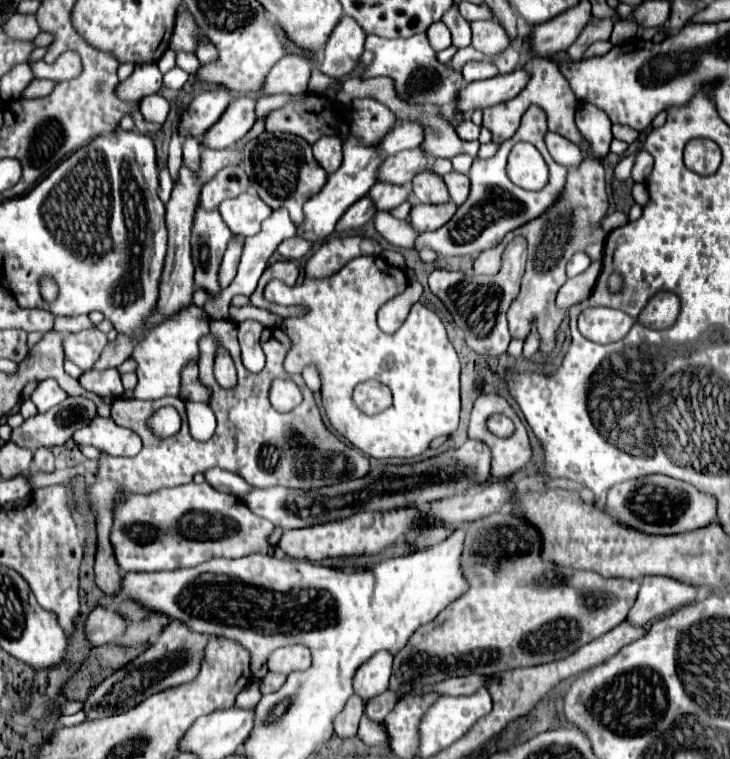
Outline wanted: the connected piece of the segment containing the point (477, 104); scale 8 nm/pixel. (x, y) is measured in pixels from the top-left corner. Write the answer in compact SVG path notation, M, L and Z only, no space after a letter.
M514 70L510 74L500 74L488 80L470 82L464 88L460 88L456 96L456 110L466 114L476 108L488 108L498 102L506 102L514 98L526 82L528 74L524 70Z

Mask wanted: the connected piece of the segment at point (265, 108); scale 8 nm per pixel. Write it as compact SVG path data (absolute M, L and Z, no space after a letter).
M282 94L282 96L258 98L258 100L256 100L256 120L260 120L260 118L264 118L268 112L284 106L284 104L290 102L292 98L302 98L302 96L304 96L304 94L298 94L298 96L286 96L286 94Z

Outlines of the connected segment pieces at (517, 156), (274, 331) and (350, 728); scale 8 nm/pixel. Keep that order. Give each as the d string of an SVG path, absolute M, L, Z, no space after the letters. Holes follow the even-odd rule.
M516 144L508 156L508 178L526 190L540 190L548 182L548 168L532 144Z
M208 320L210 334L200 338L200 382L210 390L208 406L212 408L218 428L214 436L208 442L196 442L188 426L182 424L174 436L170 438L158 438L150 428L146 428L146 420L164 406L172 406L178 411L182 420L186 420L185 403L179 397L154 401L142 401L135 398L118 398L112 404L112 419L120 426L132 428L144 442L144 448L138 456L114 457L100 456L98 460L98 472L94 484L86 486L86 496L92 514L96 516L96 562L94 562L94 582L96 586L106 592L108 596L114 596L120 588L120 570L110 556L110 518L112 518L112 502L116 498L116 490L122 486L126 492L138 492L138 494L150 494L160 488L172 488L182 486L186 482L192 482L192 476L198 472L204 472L208 468L224 468L228 472L234 472L242 476L250 486L254 488L268 488L268 486L284 486L284 488L302 488L312 490L320 486L332 486L338 482L348 482L356 478L364 478L370 472L368 458L356 450L348 448L344 442L340 442L336 436L332 436L316 408L312 392L306 388L300 374L284 374L282 360L288 352L288 336L280 328L266 328L260 338L260 346L266 354L266 366L262 372L254 374L244 368L240 358L240 346L237 338L238 328L232 324L232 320ZM216 342L228 348L228 352L234 358L236 370L238 370L238 382L234 388L222 388L212 372L214 366L214 350ZM276 378L290 378L298 384L302 390L302 404L298 404L294 410L282 414L276 412L270 406L268 394L270 384Z
M350 696L348 702L346 702L346 706L342 708L342 712L334 718L334 732L340 738L356 736L356 730L358 730L360 718L362 718L362 712L364 712L362 700L358 696Z

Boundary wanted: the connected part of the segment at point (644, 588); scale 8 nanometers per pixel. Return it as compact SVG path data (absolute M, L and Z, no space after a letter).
M646 576L642 580L638 600L634 602L626 622L632 626L644 626L652 618L668 614L674 608L686 606L696 600L698 590L694 586L676 582L664 576Z

